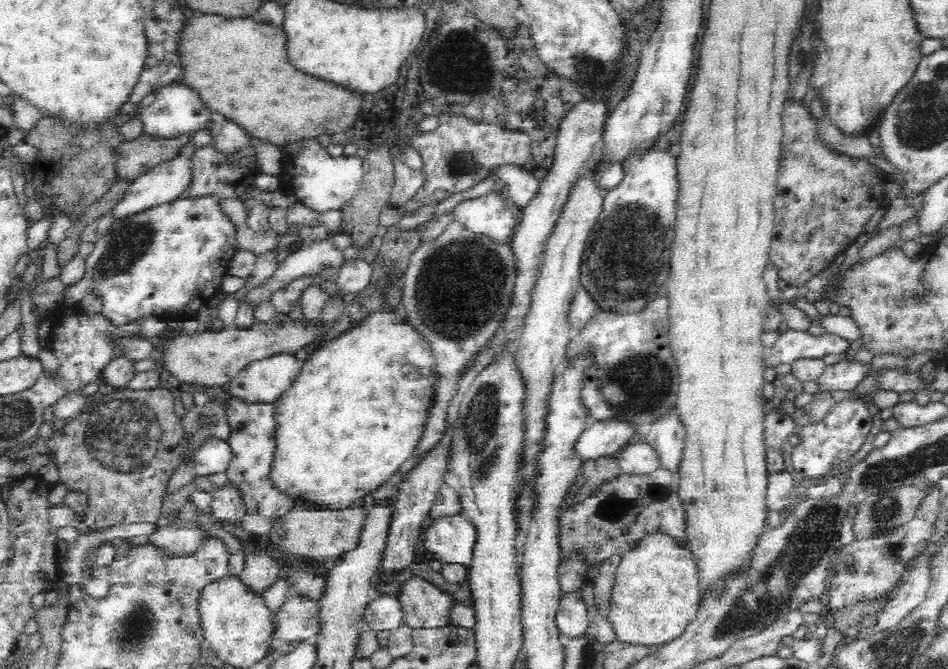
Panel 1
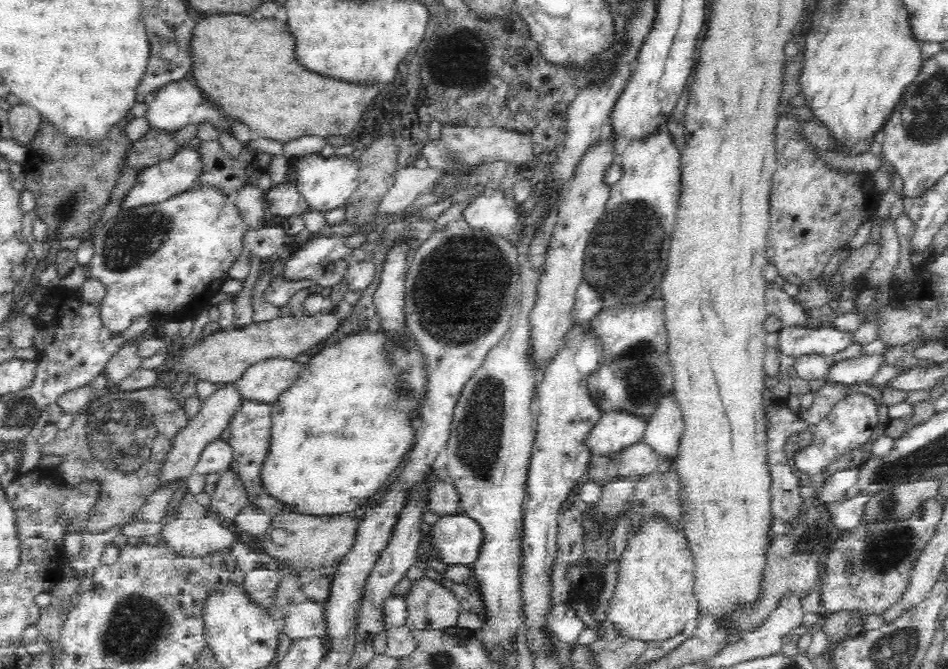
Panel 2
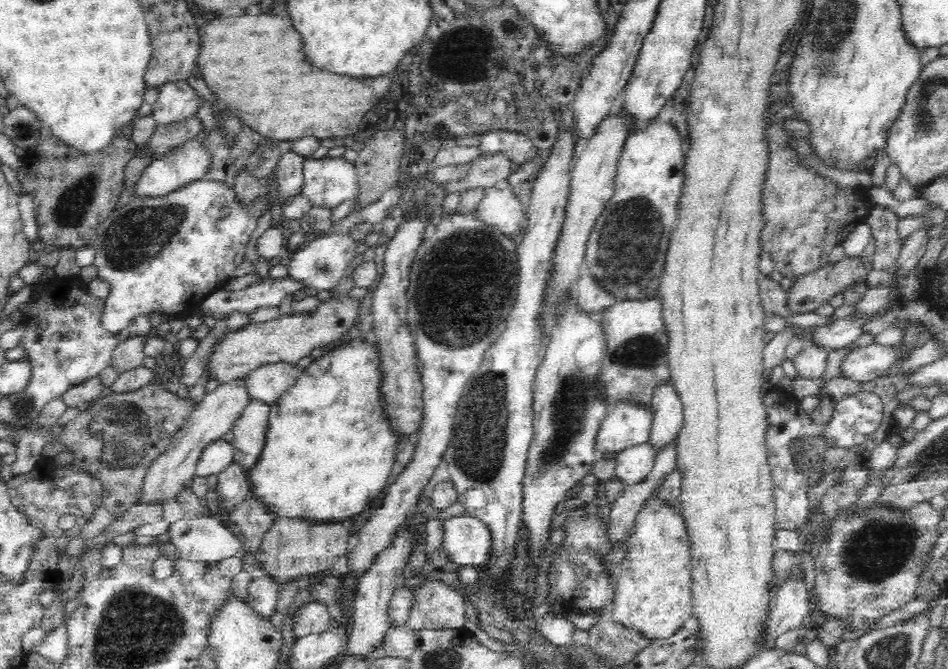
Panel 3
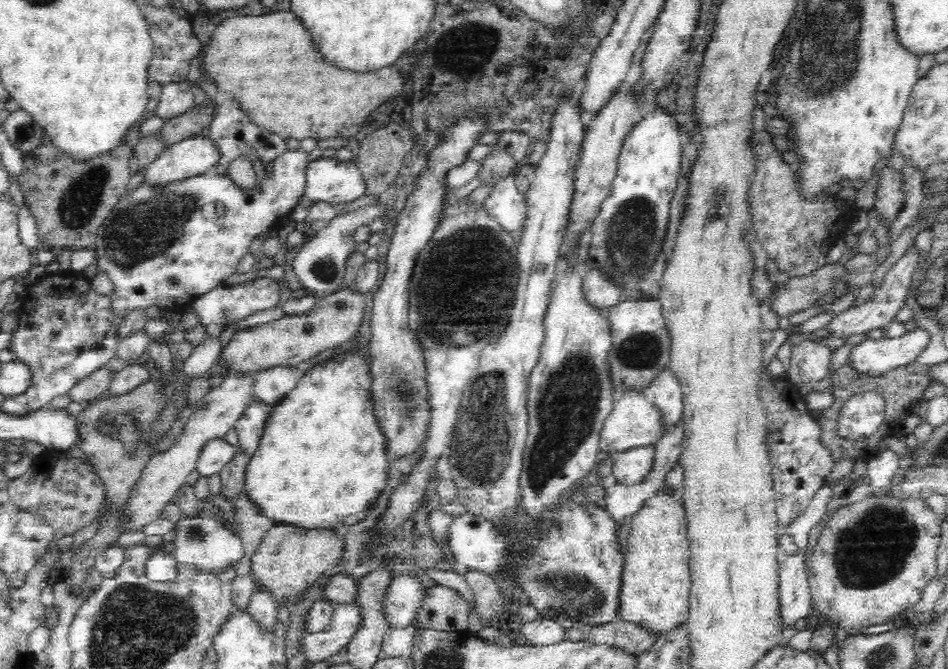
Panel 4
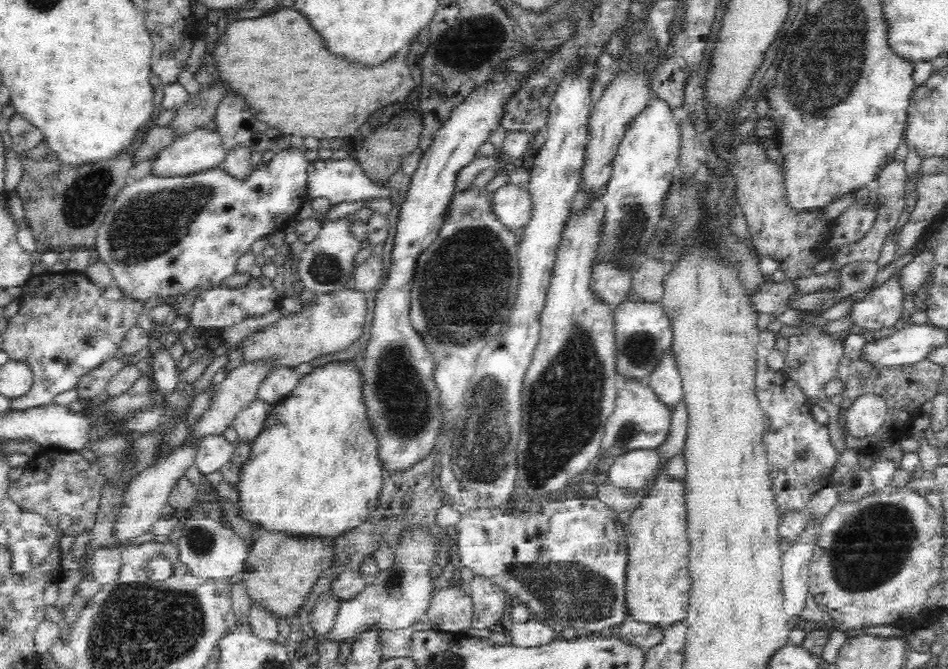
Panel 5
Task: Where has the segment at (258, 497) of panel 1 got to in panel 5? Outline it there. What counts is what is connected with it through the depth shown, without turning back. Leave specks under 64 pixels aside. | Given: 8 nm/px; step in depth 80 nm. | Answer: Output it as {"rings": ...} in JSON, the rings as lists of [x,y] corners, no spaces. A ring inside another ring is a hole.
{"rings":[[[256,399],[252,401],[246,408],[240,410],[232,422],[232,426],[236,429],[238,437],[241,440],[253,442],[258,438],[258,434],[262,432],[272,406],[262,400]]]}

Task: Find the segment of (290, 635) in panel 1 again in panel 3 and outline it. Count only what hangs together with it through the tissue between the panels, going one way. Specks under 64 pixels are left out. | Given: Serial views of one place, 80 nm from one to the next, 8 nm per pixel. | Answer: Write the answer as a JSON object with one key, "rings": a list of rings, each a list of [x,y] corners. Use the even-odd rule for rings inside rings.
{"rings":[[[313,599],[296,610],[294,635],[302,638],[303,636],[320,634],[329,627],[330,617],[328,606],[318,599]]]}

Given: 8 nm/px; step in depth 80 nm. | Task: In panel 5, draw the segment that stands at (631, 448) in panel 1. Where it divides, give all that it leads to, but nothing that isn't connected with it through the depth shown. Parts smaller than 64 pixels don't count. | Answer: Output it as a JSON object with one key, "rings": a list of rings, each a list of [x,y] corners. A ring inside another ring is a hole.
{"rings":[[[656,449],[632,450],[613,459],[605,478],[612,486],[627,494],[638,494],[659,472],[661,457]]]}

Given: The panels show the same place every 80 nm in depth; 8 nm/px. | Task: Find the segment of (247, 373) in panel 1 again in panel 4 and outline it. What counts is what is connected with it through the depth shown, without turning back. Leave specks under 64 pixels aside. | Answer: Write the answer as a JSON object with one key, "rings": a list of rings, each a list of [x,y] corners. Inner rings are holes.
{"rings":[[[276,366],[258,371],[256,378],[254,397],[270,406],[283,400],[300,380],[296,367],[290,366]]]}

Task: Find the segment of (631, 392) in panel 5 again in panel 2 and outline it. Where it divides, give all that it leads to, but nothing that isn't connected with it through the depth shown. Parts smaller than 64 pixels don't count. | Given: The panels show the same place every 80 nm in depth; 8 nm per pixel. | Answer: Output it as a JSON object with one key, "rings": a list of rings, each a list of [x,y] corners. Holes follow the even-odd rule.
{"rings":[[[608,410],[589,435],[591,455],[615,457],[644,439],[649,420],[627,410]]]}

